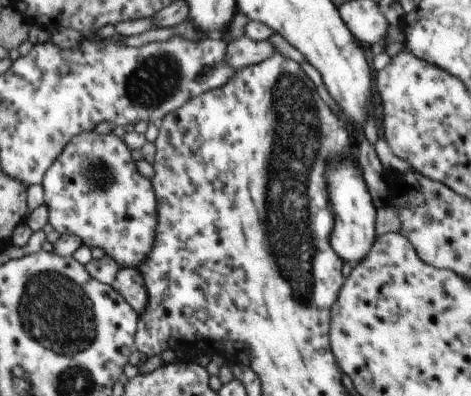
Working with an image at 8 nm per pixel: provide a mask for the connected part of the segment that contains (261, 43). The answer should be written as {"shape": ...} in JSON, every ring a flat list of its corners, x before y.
{"shape":[[242,35,227,43,225,62,233,69,258,65,272,57,277,51,268,40,251,40]]}

